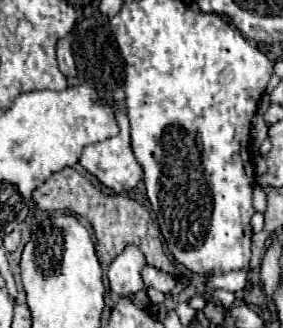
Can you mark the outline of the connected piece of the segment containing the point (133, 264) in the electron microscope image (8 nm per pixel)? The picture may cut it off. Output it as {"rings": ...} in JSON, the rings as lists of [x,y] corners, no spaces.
{"rings":[[[128,245],[110,265],[108,281],[110,289],[122,297],[132,297],[144,289],[142,269],[146,267],[144,253],[136,245]]]}

